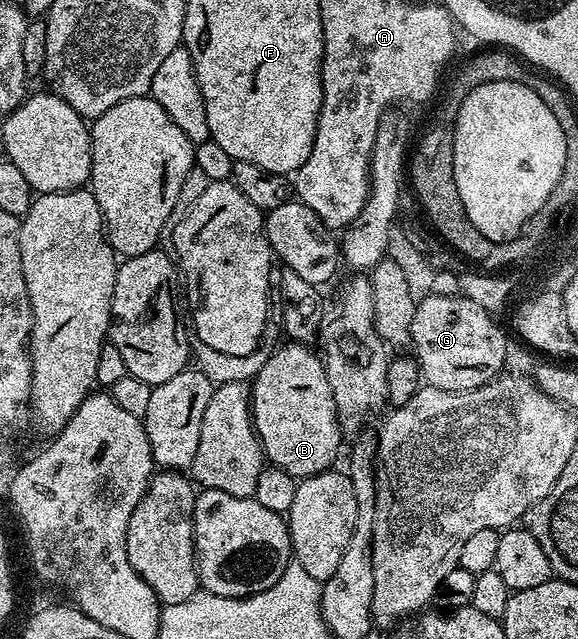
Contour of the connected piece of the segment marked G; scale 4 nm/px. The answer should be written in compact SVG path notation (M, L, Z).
M462 294L422 296L415 305L410 341L422 382L442 391L468 391L498 379L507 359L507 335L495 321L494 314Z

